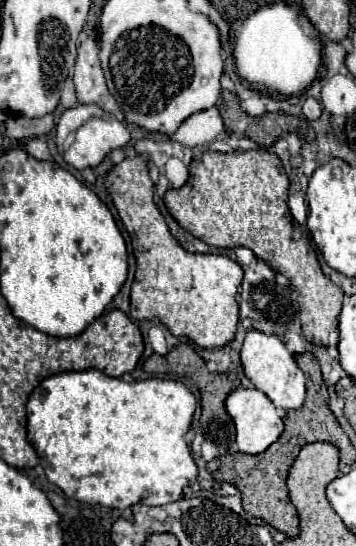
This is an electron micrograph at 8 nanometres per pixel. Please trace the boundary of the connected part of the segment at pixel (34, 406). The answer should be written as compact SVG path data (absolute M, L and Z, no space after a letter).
M100 370L62 372L44 378L26 402L28 440L38 456L46 460L46 478L70 498L110 508L128 508L138 502L160 506L182 498L182 488L196 480L198 468L192 460L184 434L196 410L194 394L176 380L146 378L124 382Z

